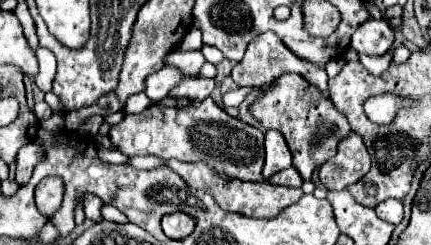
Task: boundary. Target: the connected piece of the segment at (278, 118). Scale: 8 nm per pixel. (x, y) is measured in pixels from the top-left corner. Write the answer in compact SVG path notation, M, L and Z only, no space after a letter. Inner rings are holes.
M296 73L282 75L278 83L252 105L250 111L258 121L262 121L266 129L276 129L284 133L294 157L294 167L304 181L310 181L312 171L336 155L338 143L350 133L348 119L334 107L334 103L310 81Z

